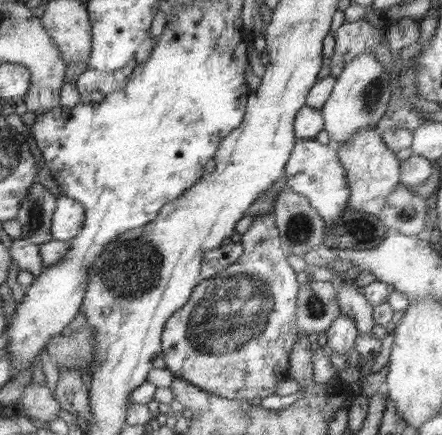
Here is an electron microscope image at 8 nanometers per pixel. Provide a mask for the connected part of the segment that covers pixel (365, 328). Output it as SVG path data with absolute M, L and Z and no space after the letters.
M335 282L334 288L338 292L338 301L342 314L352 317L356 323L358 334L370 333L375 322L373 319L373 306L366 301L362 289L355 283Z

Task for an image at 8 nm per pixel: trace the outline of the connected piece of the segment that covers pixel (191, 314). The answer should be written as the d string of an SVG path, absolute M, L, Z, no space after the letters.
M274 212L270 215L258 216L245 234L237 237L243 247L242 257L217 274L214 280L202 280L195 289L191 300L184 304L167 322L163 332L163 360L168 369L175 377L187 380L188 383L204 389L204 392L214 393L216 396L227 397L230 400L247 400L253 398L272 398L276 397L277 385L281 380L289 377L290 353L296 344L296 292L299 292L299 283L297 282L297 272L291 268L288 263L286 250L282 248L282 240L279 236Z

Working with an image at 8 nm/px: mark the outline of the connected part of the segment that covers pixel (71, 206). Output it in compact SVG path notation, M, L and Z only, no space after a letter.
M62 193L56 200L56 211L51 218L53 240L70 244L82 231L85 223L86 209L83 204Z

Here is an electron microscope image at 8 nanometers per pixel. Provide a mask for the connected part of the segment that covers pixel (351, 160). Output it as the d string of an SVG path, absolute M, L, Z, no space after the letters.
M370 126L368 130L360 131L360 134L348 138L348 142L334 147L346 170L348 185L351 186L350 208L379 217L379 213L384 209L386 197L396 189L398 184L401 184L401 162L396 157L396 153L382 141L381 130L377 126Z

